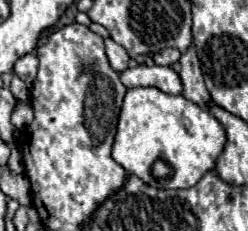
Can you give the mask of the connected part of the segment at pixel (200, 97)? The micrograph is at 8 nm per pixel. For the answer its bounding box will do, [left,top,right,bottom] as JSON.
[180,45,212,109]

